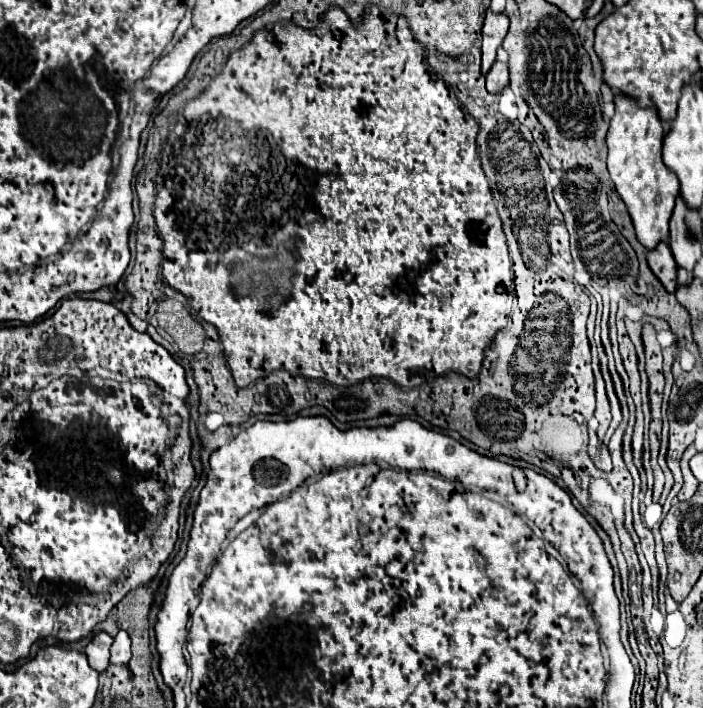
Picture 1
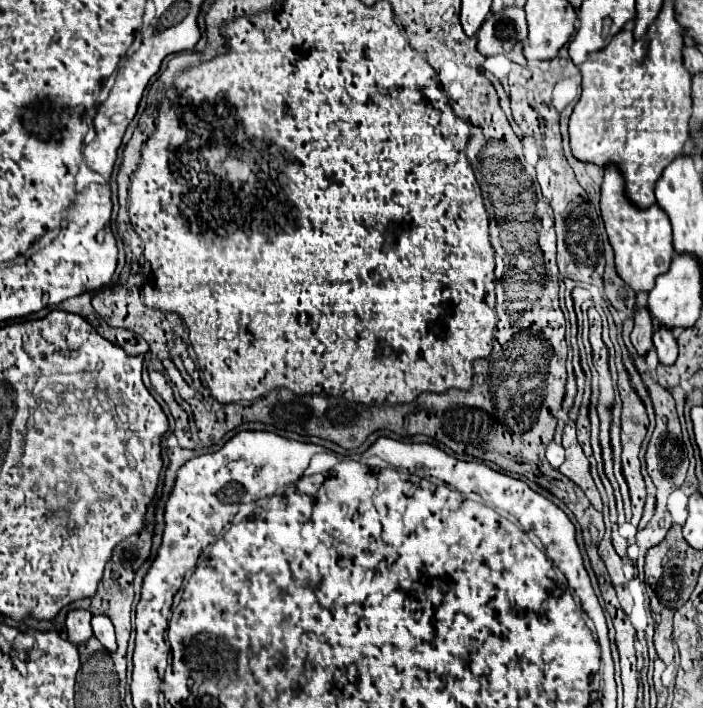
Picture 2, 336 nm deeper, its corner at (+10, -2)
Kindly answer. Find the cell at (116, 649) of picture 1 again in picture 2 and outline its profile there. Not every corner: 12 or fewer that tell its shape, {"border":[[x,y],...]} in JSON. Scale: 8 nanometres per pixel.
{"border":[[93,615],[93,635],[109,651],[117,649],[107,615]]}

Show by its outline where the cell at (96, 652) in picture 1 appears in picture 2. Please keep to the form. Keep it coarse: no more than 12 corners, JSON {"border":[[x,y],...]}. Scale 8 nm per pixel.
{"border":[[69,611],[69,641],[83,645],[93,637],[91,613]]}

